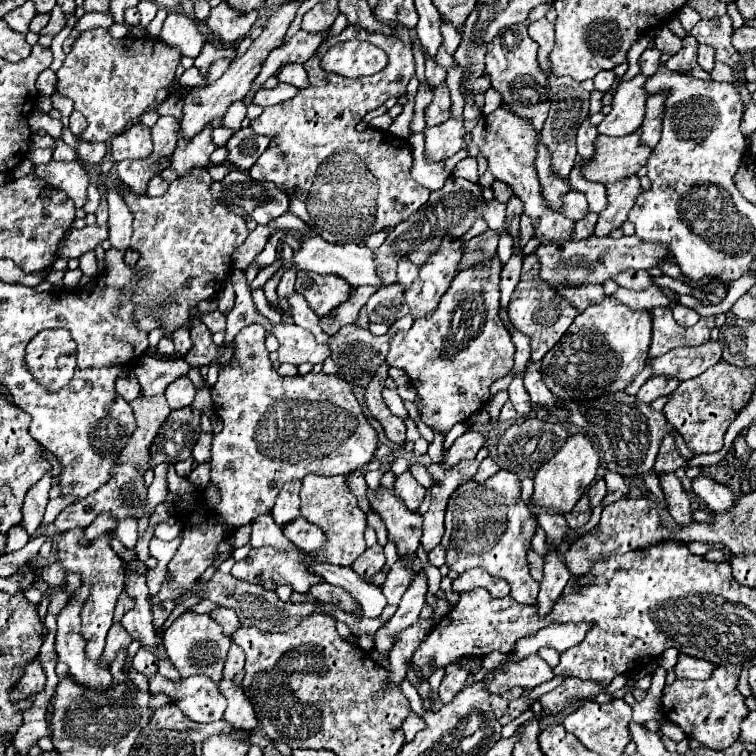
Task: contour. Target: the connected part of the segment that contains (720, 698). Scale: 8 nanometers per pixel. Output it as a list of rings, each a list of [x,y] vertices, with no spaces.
[[[729,664],[727,668],[715,668],[707,680],[675,680],[671,686],[665,686],[663,690],[665,718],[681,726],[681,730],[689,738],[709,746],[711,750],[729,748],[739,736],[741,722],[749,714],[745,698],[737,690],[739,672],[741,672],[739,664]]]

